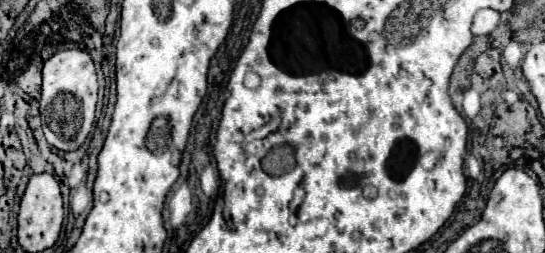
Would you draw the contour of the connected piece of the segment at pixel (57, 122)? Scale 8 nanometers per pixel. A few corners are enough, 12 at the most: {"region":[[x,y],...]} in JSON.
{"region":[[82,50],[42,68],[40,120],[58,150],[78,150],[96,118],[98,80]]}

